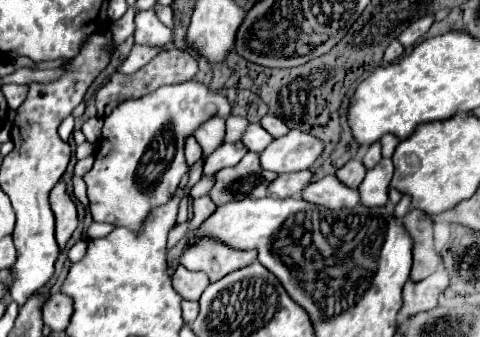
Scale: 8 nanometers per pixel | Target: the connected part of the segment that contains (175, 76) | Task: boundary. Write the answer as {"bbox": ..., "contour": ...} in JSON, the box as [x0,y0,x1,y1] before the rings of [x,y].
{"bbox":[96,48,198,116],"contour":[[[168,48],[162,50],[156,58],[152,58],[144,68],[140,68],[136,74],[130,76],[122,76],[122,74],[112,74],[110,82],[106,86],[102,86],[96,94],[96,108],[98,108],[98,116],[106,116],[108,112],[112,112],[112,108],[116,108],[118,104],[122,104],[128,98],[140,98],[146,96],[150,92],[154,92],[160,86],[166,84],[182,84],[188,82],[196,76],[198,72],[198,56],[190,50],[180,50],[180,48]]]}

